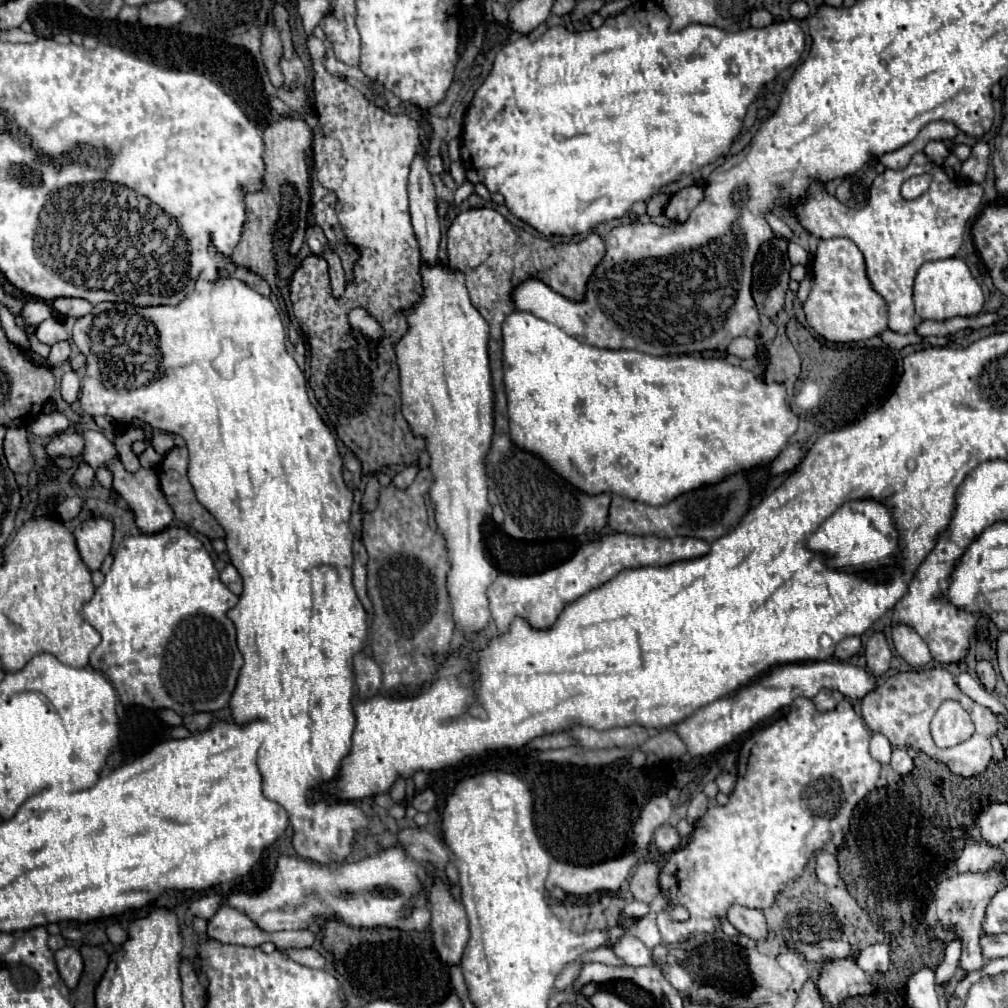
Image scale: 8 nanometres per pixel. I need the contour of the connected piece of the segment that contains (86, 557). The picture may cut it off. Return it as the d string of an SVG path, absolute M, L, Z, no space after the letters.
M89 518L73 530L77 550L81 554L83 564L95 572L101 568L105 556L111 552L113 540L113 524L103 518Z

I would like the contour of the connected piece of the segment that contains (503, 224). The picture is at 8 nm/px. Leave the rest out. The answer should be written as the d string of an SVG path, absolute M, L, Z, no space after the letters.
M469 208L459 212L447 232L447 248L449 248L449 266L459 268L465 272L467 290L473 300L473 306L481 312L481 316L491 326L489 338L489 360L491 360L491 374L493 384L503 386L503 368L501 368L501 324L505 316L509 316L515 306L511 304L511 290L515 284L527 278L541 278L547 282L555 292L571 298L583 300L585 284L595 270L595 266L605 256L603 238L591 232L579 242L571 244L555 244L547 238L535 238L529 232L523 232L523 244L513 230L513 226L505 220L499 210L493 208Z

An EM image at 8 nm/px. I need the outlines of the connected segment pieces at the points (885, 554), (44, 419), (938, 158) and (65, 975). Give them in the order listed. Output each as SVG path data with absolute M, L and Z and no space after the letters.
M853 500L843 504L821 524L807 546L815 552L823 552L831 566L843 570L877 570L899 560L897 530L891 512L877 500Z
M55 412L55 416L39 414L39 418L27 430L37 436L53 436L55 432L59 432L59 426L69 426L69 420L65 414Z
M933 140L933 142L929 142L929 144L925 146L925 154L927 154L935 164L941 164L941 162L947 158L949 150L947 150L947 144L945 144L945 142Z
M65 946L55 952L55 964L59 970L59 976L63 978L67 988L75 988L83 970L81 954L73 946Z

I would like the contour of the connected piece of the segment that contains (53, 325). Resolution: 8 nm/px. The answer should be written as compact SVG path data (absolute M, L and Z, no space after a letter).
M47 318L47 320L37 328L35 334L37 334L39 342L49 344L49 346L53 346L55 342L61 342L61 340L67 340L67 338L69 338L65 326L63 326L59 320L55 320L55 318Z

